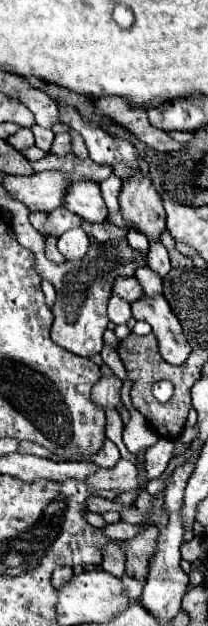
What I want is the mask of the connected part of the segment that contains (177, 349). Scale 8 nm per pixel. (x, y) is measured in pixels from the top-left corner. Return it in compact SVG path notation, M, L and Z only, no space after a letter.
M142 295L132 303L132 315L138 321L146 321L152 327L152 333L158 337L160 355L172 363L180 365L190 355L190 345L182 335L182 327L176 315L170 311L166 299L162 295L148 297Z

